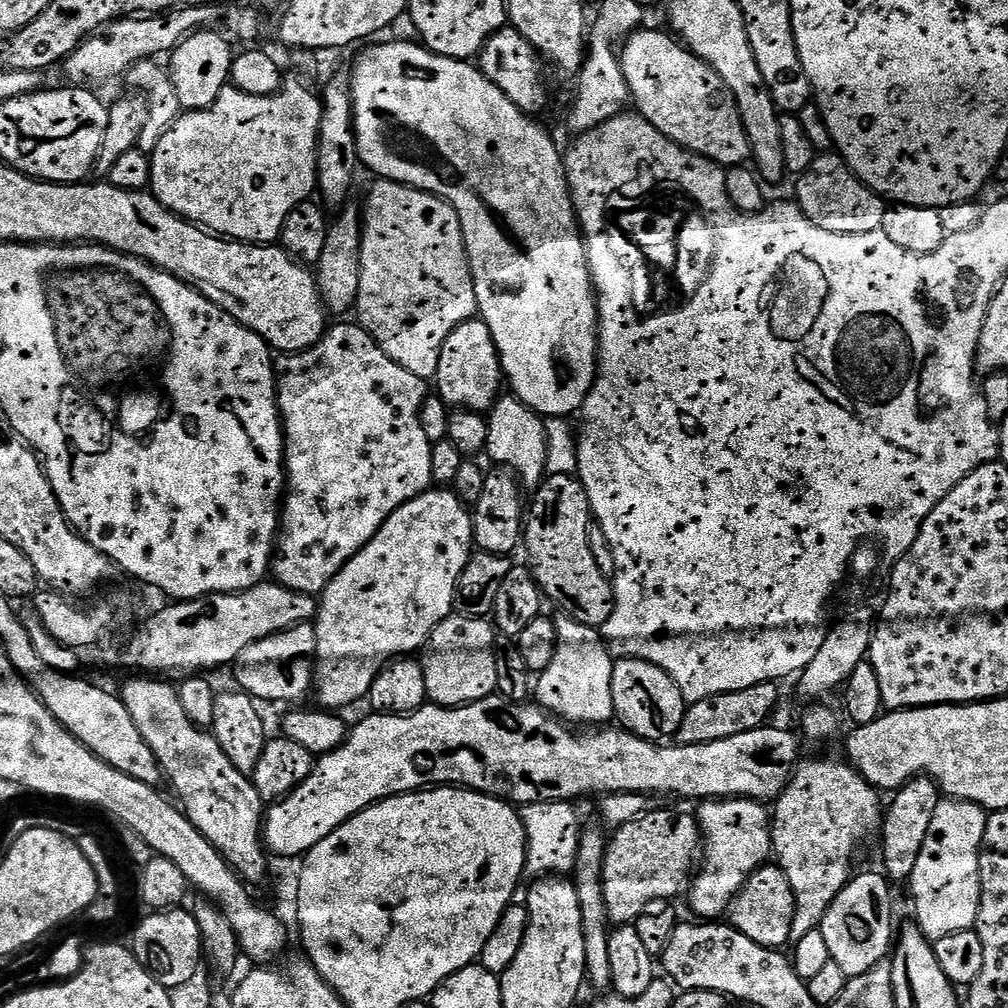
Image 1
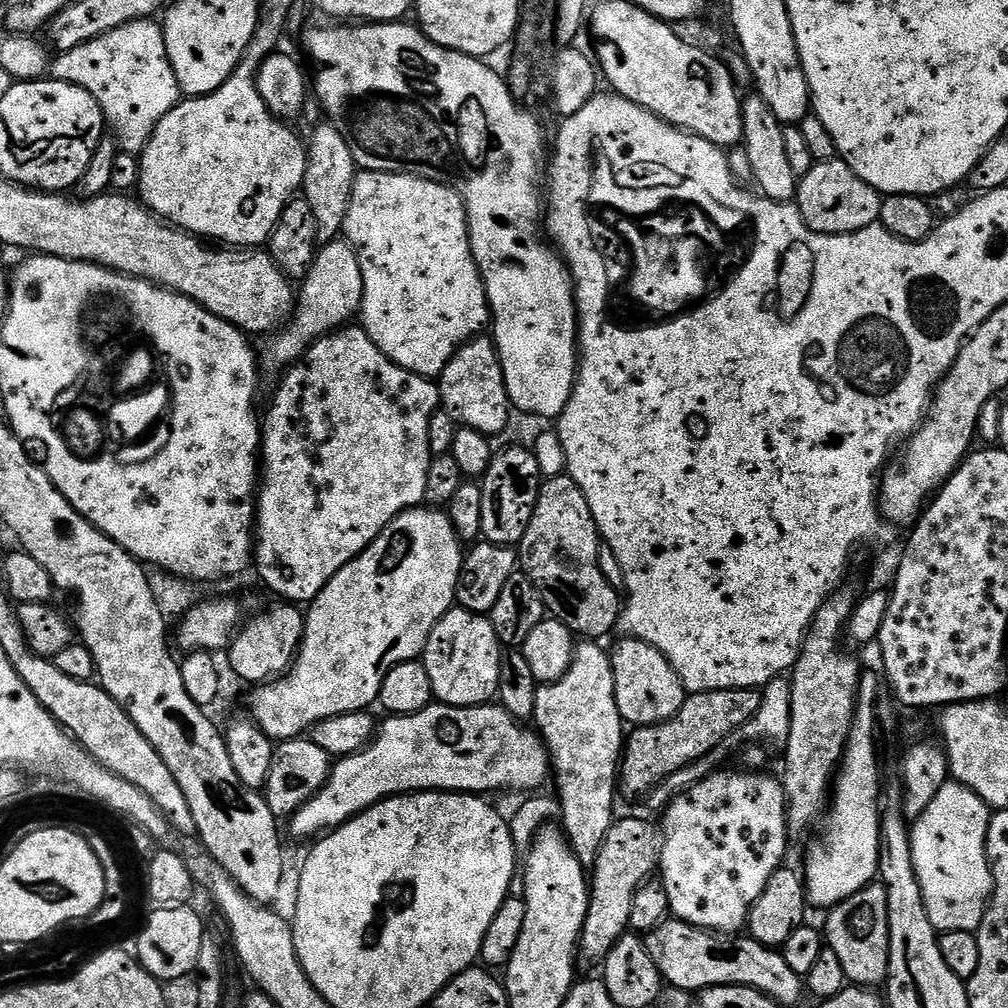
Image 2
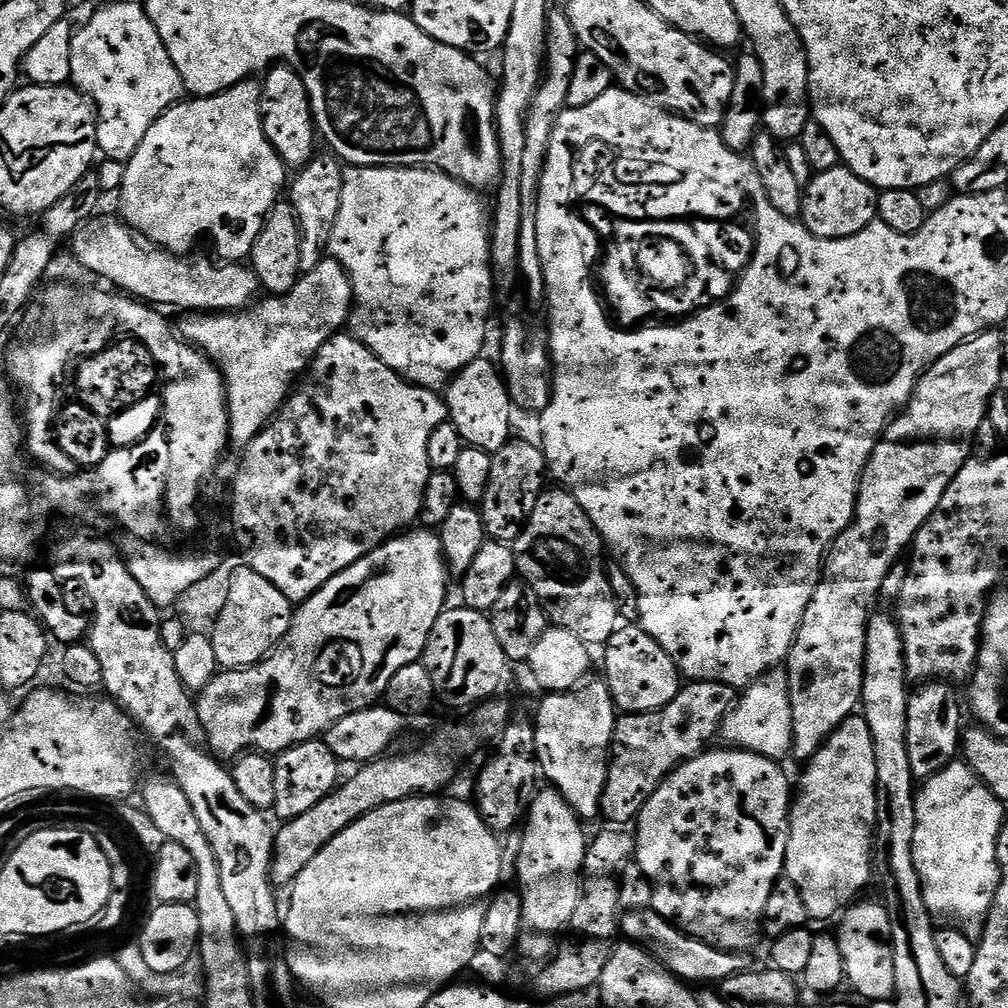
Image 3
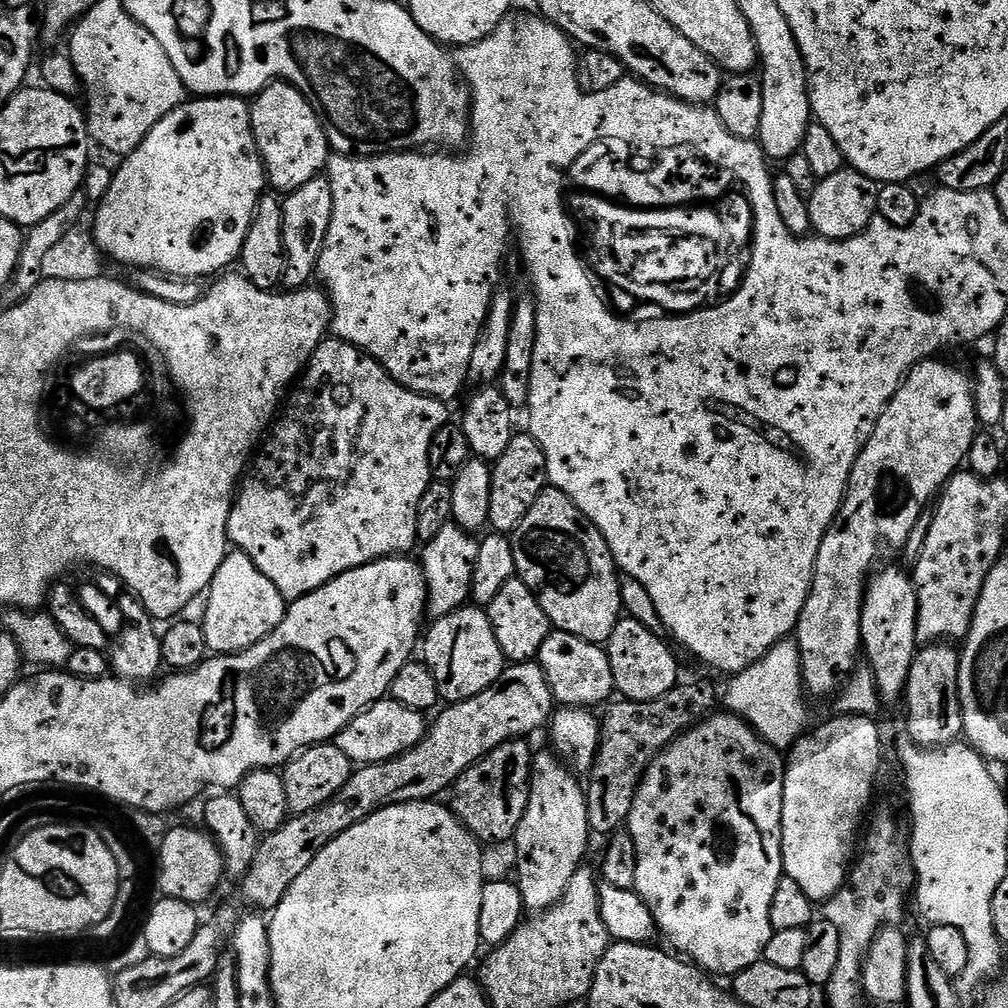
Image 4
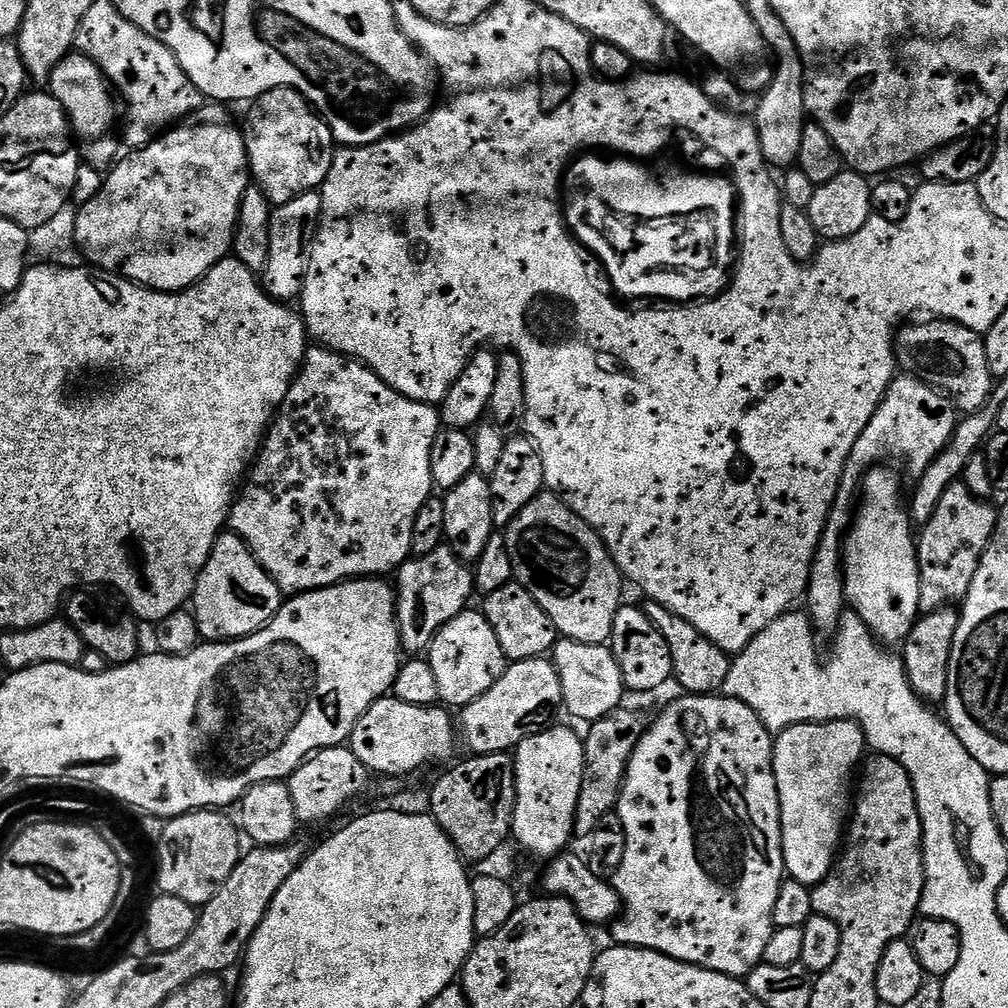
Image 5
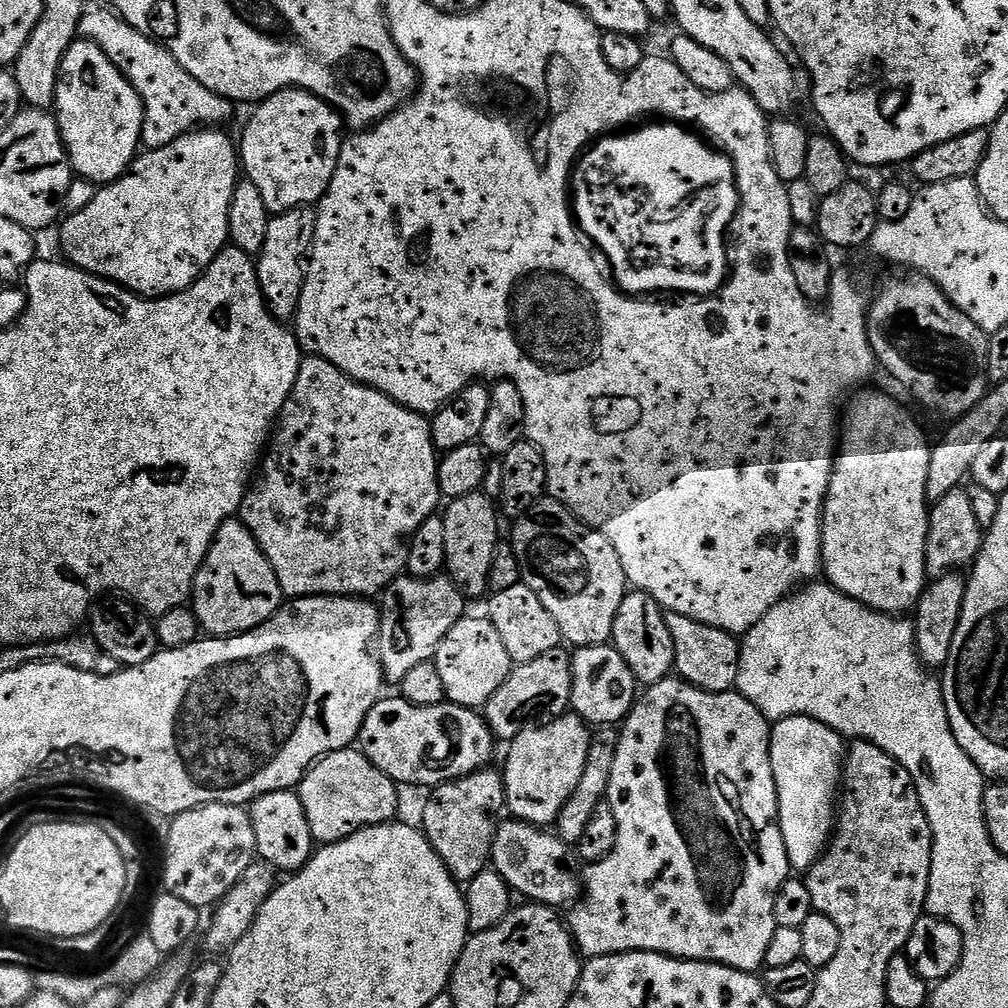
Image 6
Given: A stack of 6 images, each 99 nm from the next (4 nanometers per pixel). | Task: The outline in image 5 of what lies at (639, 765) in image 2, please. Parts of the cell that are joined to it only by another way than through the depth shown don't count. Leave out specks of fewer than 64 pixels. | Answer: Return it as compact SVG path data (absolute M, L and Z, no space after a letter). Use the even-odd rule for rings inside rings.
M621 706L616 711L606 714L600 720L591 721L587 725L588 736L583 737L584 742L584 781L582 782L582 790L578 798L578 806L576 807L576 830L577 837L591 837L592 831L602 822L602 818L606 818L606 814L616 811L616 803L620 801L620 787L624 785L624 775L628 769L630 758L636 749L636 743L640 741L641 736L646 731L646 720L643 720L636 712L631 712L628 706Z

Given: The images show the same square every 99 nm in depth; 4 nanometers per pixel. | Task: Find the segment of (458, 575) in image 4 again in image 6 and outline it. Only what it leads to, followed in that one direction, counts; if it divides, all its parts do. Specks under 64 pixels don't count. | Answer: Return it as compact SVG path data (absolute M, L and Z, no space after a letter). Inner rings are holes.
M401 574L384 589L382 599L379 601L380 609L380 635L378 637L378 659L380 669L384 672L384 679L389 685L399 685L402 678L406 678L409 670L414 670L414 666L427 664L435 657L438 646L442 638L460 620L465 619L464 603L466 597L460 588L447 574L429 576L427 578L417 578L407 574Z

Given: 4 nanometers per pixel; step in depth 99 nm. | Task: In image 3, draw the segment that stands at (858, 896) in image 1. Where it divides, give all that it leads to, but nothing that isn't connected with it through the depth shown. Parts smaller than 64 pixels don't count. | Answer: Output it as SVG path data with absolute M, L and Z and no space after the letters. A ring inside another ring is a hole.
M863 900L853 903L838 920L838 925L840 924L838 939L842 958L846 962L846 980L851 991L860 995L863 1001L892 1000L896 994L894 950L892 949L894 916L882 905L875 904L872 900Z

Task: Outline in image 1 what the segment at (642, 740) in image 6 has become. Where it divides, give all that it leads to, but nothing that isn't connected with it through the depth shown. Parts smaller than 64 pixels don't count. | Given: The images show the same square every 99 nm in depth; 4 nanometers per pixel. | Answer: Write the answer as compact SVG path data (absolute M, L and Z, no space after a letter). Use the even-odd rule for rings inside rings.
M709 798L699 808L704 872L699 871L695 875L686 900L692 903L693 910L700 915L697 917L712 922L731 909L732 900L740 893L750 874L769 863L773 855L772 817L761 801L747 798Z

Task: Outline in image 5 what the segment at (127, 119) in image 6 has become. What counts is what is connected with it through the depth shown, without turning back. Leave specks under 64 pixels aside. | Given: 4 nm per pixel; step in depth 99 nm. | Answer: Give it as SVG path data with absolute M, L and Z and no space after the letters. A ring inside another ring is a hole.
M70 54L65 60L58 62L54 70L50 81L50 94L68 115L68 122L73 133L81 141L82 139L88 140L82 144L83 159L94 168L107 169L117 159L116 140L108 135L111 134L112 127L116 124L118 100L114 95L112 85L104 77L103 70L88 56Z

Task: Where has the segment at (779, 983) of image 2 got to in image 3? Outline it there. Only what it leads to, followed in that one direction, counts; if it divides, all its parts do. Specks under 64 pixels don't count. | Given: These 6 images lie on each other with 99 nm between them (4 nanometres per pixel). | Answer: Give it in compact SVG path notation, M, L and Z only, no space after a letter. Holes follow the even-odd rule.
M638 908L635 910L628 910L623 913L619 931L624 932L631 943L641 947L644 951L649 952L655 960L659 960L665 968L670 969L674 975L679 976L685 982L693 982L697 980L698 983L704 984L707 980L717 980L723 982L736 976L740 972L749 971L750 964L748 964L748 956L743 952L725 952L723 948L715 948L713 944L708 944L704 940L699 940L693 936L688 936L677 928L672 921L667 920L665 916L659 916L652 908Z

